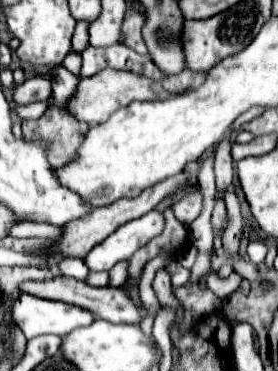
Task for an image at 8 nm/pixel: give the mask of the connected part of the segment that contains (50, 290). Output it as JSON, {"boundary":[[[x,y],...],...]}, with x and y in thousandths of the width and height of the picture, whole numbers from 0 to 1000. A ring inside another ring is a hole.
{"boundary":[[[198,747],[191,757],[162,757],[162,763],[83,763],[76,784],[147,801],[147,806],[291,822],[291,827],[335,838],[356,860],[385,860],[399,871],[507,871],[507,860],[514,860],[500,822],[457,795],[457,784],[442,774],[327,774],[306,757],[277,757],[255,747]]]}

